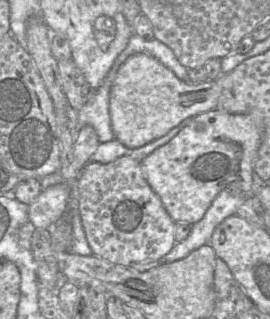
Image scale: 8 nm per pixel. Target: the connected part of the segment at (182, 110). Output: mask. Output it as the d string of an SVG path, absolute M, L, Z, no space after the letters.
M146 53L129 56L119 67L109 95L109 113L115 138L128 148L141 147L167 134L184 119L215 109L226 74L214 80L188 83Z

